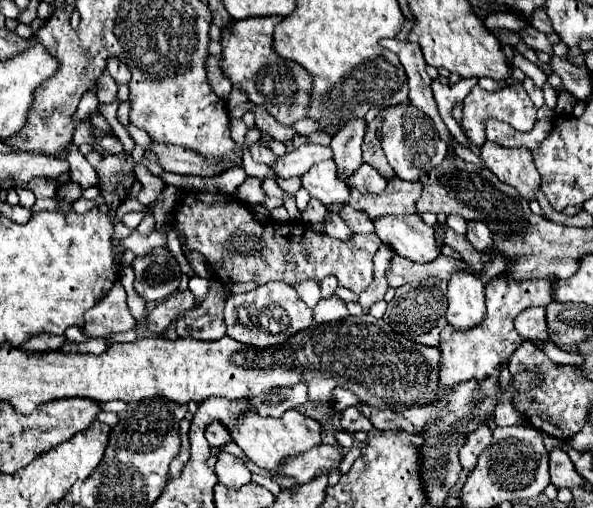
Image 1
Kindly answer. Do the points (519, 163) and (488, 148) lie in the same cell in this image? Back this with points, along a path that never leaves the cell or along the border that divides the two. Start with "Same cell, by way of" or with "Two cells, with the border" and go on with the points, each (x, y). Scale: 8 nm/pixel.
Same cell, by way of (504, 159)

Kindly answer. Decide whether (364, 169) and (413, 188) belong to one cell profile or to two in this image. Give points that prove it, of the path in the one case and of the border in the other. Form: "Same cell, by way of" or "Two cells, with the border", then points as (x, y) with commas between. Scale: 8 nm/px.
Two cells, with the border (350, 188), (359, 190), (361, 194), (377, 195), (381, 194), (381, 192), (385, 190), (388, 181)

